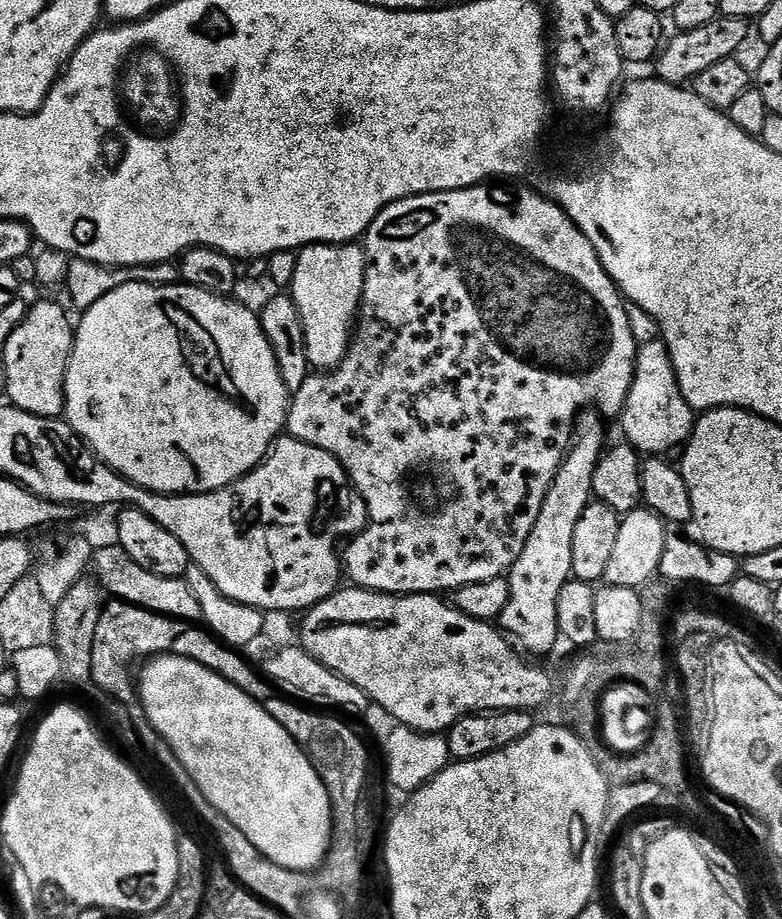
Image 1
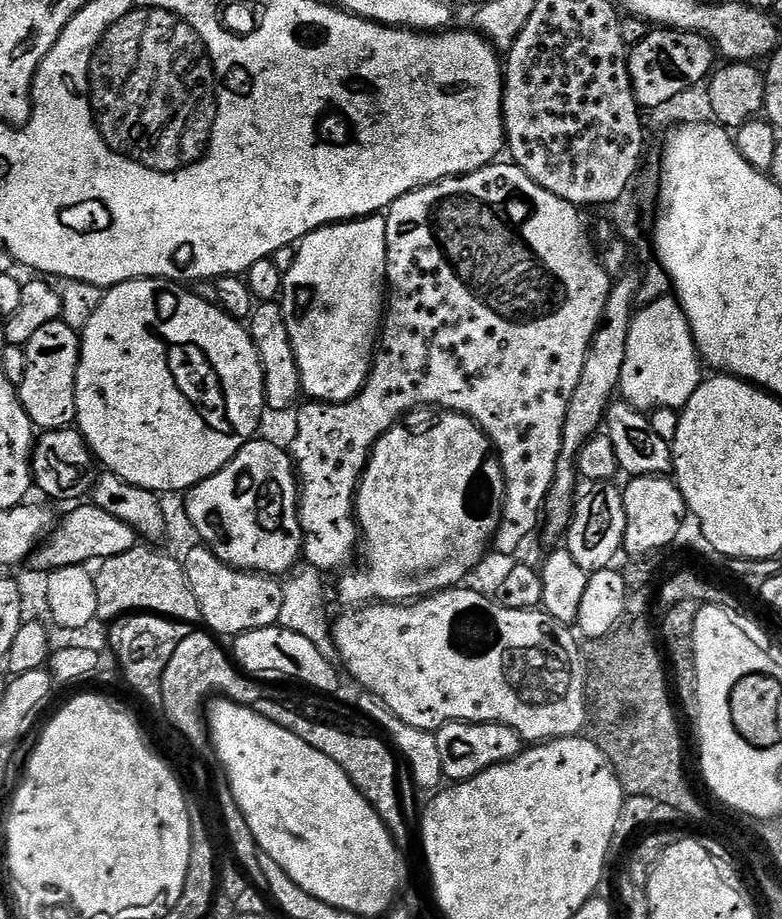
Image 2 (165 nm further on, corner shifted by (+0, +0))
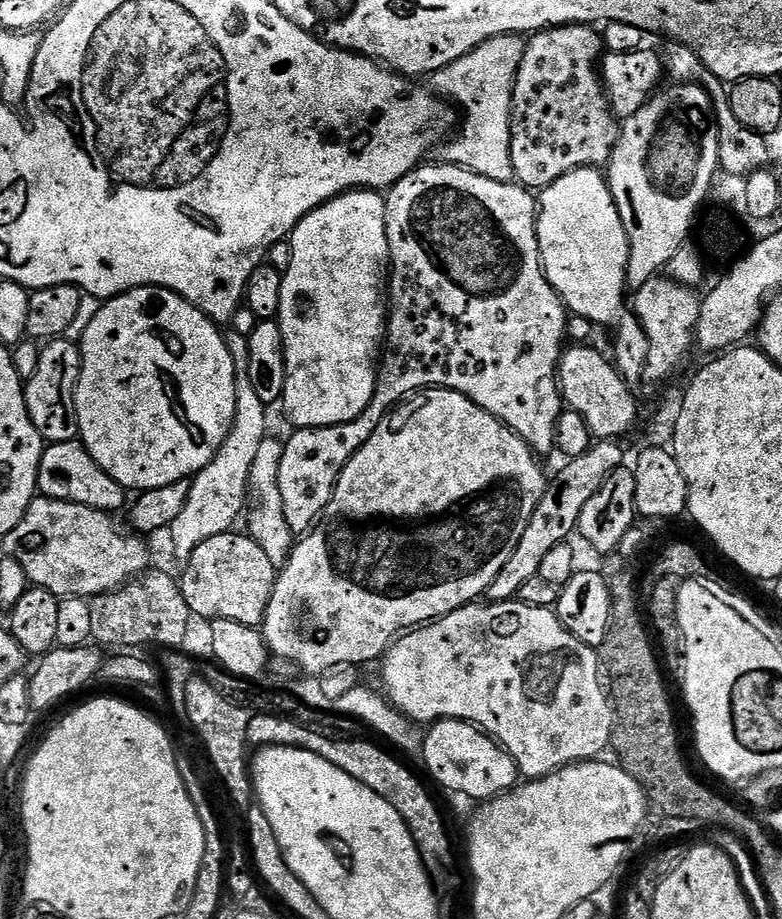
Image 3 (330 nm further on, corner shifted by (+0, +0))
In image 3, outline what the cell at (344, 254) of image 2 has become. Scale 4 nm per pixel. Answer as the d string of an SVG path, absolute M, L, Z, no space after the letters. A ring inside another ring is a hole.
M353 190L327 200L292 231L292 257L282 282L278 323L284 335L286 390L282 411L296 428L350 422L370 406L378 357L386 340L386 285L390 280L385 197L376 190Z

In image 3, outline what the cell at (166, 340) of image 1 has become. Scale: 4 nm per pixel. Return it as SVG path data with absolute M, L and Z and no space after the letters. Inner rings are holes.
M132 288L121 296L113 296L111 300L101 303L98 314L94 314L94 322L87 328L86 334L78 341L80 349L80 381L76 387L76 417L80 427L79 439L84 448L126 490L140 488L141 493L151 488L161 488L187 480L202 471L218 454L219 448L227 440L235 418L235 370L234 360L224 341L224 332L210 317L177 292L168 288Z

